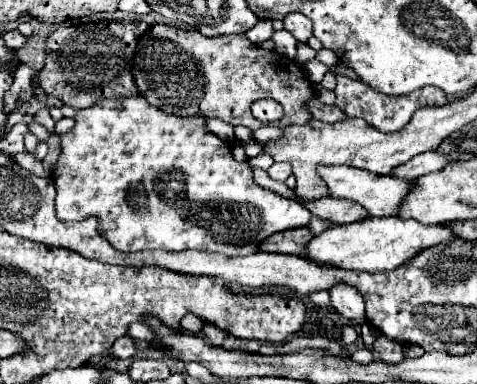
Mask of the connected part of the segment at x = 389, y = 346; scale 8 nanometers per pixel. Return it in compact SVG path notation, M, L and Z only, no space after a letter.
M380 334L374 342L374 352L376 352L376 358L382 360L382 362L397 364L401 362L405 356L403 354L402 345L390 338L386 338L384 334Z

